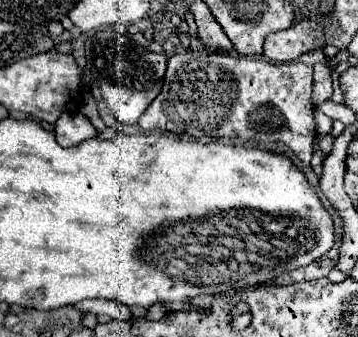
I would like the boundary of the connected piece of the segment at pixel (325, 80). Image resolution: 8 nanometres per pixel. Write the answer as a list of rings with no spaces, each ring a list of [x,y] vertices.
[[[327,62],[315,64],[315,80],[313,80],[313,102],[319,106],[332,97],[334,92],[332,71],[327,68]]]

